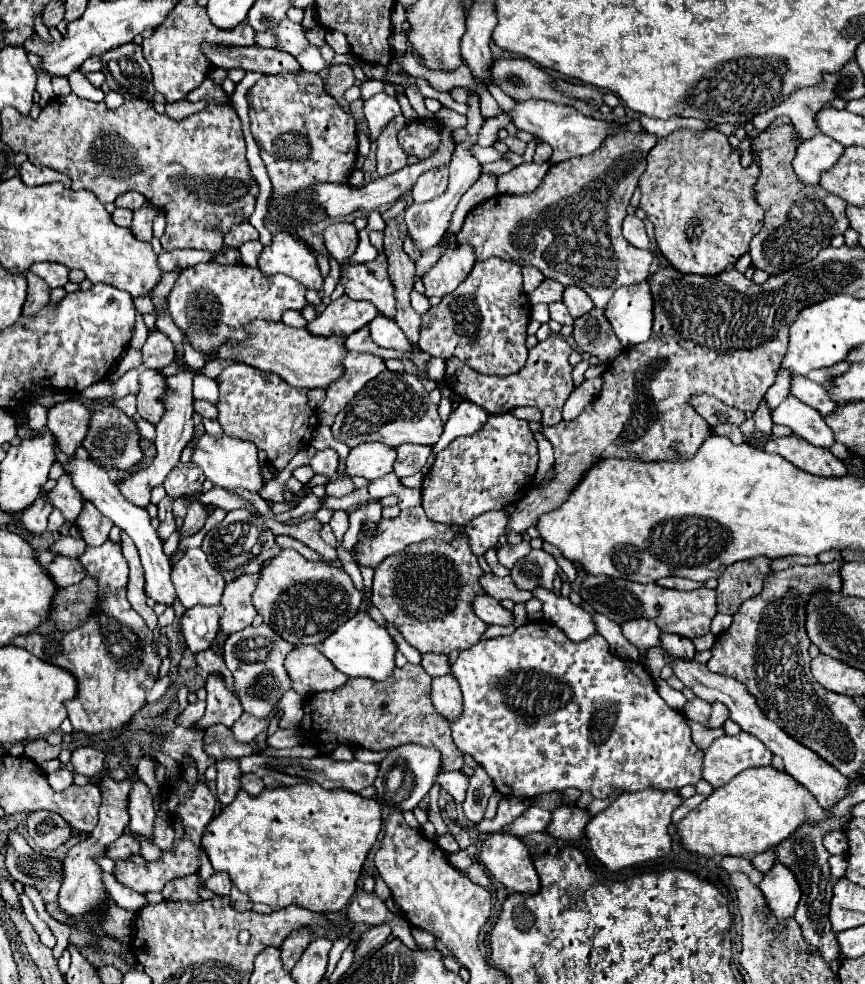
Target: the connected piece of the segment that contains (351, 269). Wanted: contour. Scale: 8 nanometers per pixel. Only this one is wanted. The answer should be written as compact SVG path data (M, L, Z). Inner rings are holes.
M379 254L373 262L341 266L341 284L353 300L369 300L385 318L395 318L393 284L387 276L387 258Z

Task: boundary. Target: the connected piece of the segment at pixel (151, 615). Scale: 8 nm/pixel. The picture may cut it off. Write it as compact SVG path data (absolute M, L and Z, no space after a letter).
M121 532L121 548L123 548L125 558L129 560L130 572L126 587L127 600L129 600L131 606L143 616L143 620L147 622L147 626L149 626L151 630L155 630L155 626L157 626L157 614L153 612L151 606L145 604L145 579L141 558L139 558L139 552L137 552L133 540L127 536L127 532Z

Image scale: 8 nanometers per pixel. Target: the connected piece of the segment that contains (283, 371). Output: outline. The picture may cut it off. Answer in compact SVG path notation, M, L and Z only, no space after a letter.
M255 320L249 324L249 340L245 344L225 344L217 352L219 360L233 358L241 360L253 368L275 372L279 374L287 384L295 388L323 388L327 390L335 380L339 380L345 374L343 358L347 356L345 338L347 336L315 336L305 328L291 328L283 322L267 322L267 320Z

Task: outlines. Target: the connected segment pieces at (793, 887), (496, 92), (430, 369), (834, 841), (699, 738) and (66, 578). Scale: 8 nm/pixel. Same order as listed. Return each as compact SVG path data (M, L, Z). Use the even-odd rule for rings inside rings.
M775 864L773 872L769 872L765 876L765 880L759 884L773 916L777 918L777 932L785 932L787 930L787 920L795 916L799 898L801 898L801 890L799 884L793 876L793 872L789 872L789 868L785 868L783 864Z
M487 84L489 86L489 92L493 94L493 98L497 100L497 104L499 104L499 108L503 110L503 112L511 112L511 110L515 110L515 106L517 106L517 102L513 100L513 98L509 98L509 96L505 96L503 92L501 92L501 88L495 88L495 86L491 86L491 84Z
M431 356L431 360L427 362L427 370L425 370L425 372L427 372L427 376L429 376L435 384L439 384L441 378L445 376L445 360Z
M829 830L823 836L823 846L829 850L829 854L845 854L849 850L849 840L843 830Z
M687 717L685 720L691 728L693 742L702 750L707 749L714 739L725 735L723 727L706 729L703 725L693 722Z
M59 556L55 558L49 566L47 566L49 574L53 576L55 584L59 588L65 588L65 586L71 586L71 584L79 584L87 572L83 568L83 564L79 560L73 560L73 558L65 558L65 556Z

